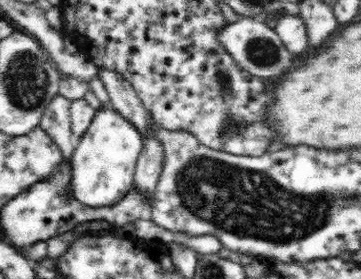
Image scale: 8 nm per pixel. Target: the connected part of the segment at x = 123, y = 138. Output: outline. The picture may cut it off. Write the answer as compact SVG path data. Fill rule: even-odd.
M110 105L95 111L87 132L83 133L77 148L71 156L73 196L83 205L108 207L132 189L136 162L143 148L144 138L131 120L115 111Z

